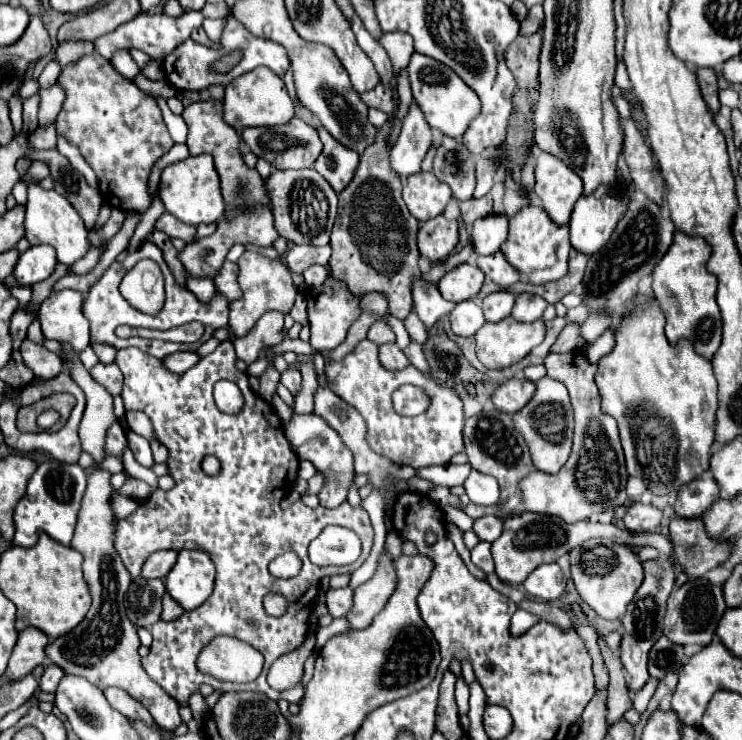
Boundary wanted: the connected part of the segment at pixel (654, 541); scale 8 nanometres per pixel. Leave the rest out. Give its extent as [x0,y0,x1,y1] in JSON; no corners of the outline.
[491,513,671,585]

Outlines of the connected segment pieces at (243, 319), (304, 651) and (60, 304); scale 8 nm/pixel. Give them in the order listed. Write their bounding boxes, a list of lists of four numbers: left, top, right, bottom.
[[229,251,297,337],[267,629,315,691],[39,289,89,353]]

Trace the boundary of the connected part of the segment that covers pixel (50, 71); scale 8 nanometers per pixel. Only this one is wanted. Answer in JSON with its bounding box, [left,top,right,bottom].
[39,61,61,87]

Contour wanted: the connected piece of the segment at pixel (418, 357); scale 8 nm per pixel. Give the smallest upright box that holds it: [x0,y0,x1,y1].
[403,341,429,375]

